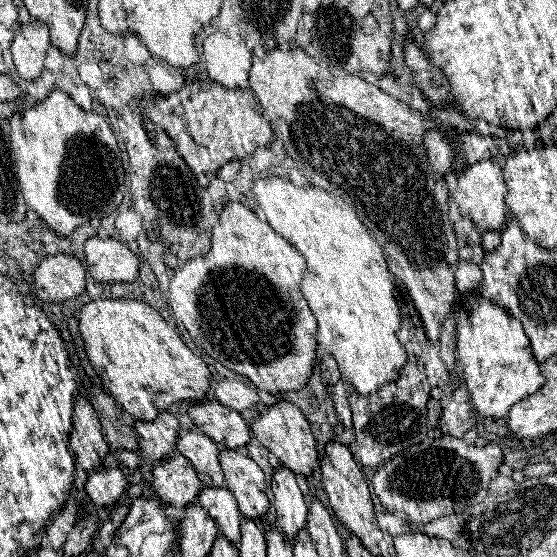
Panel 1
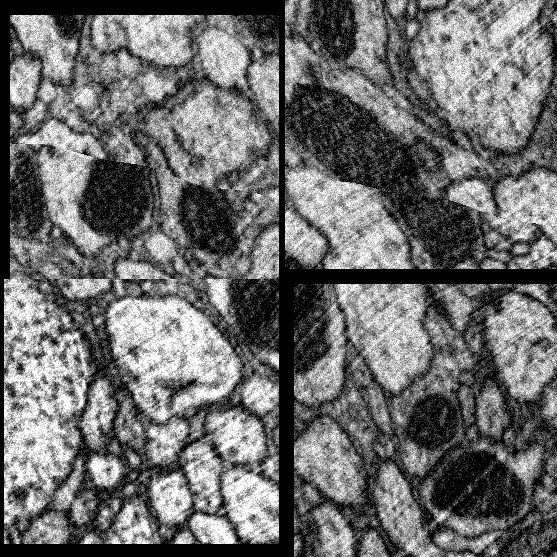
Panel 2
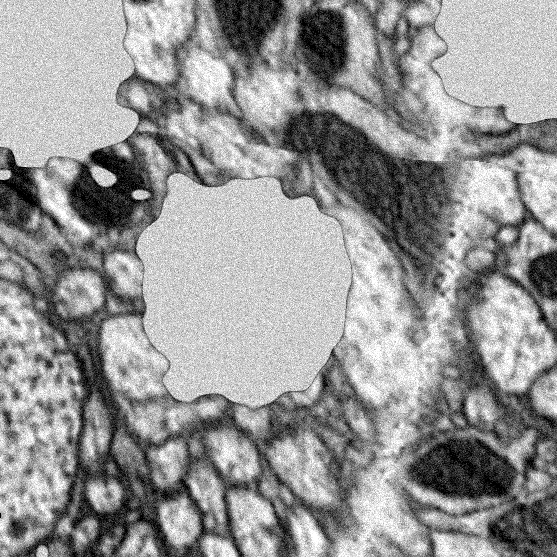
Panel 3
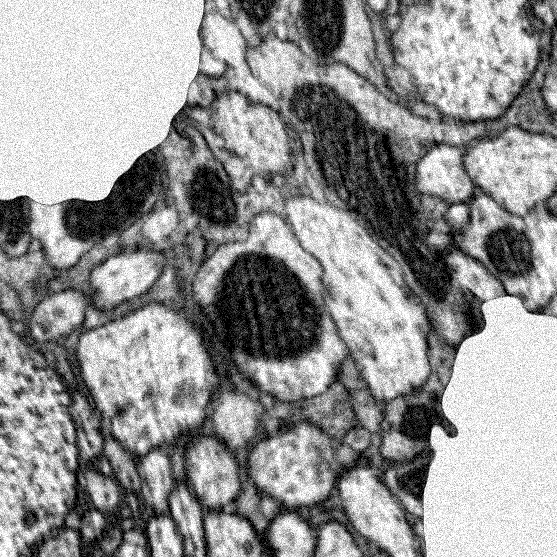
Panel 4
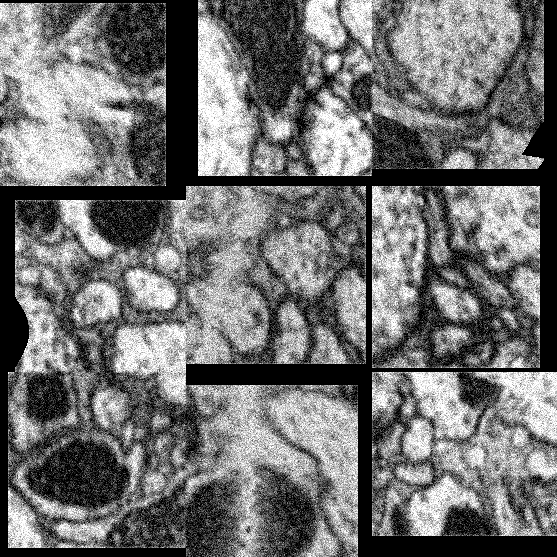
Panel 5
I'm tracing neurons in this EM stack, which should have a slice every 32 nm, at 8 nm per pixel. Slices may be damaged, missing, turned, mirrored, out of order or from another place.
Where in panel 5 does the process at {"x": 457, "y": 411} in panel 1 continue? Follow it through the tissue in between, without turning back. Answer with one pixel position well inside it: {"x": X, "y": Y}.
{"x": 111, "y": 407}

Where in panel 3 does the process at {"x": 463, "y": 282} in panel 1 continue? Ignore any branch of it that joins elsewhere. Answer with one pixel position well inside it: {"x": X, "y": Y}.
{"x": 480, "y": 261}

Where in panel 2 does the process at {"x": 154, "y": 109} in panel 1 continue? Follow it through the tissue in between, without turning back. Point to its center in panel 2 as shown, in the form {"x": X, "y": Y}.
{"x": 206, "y": 135}

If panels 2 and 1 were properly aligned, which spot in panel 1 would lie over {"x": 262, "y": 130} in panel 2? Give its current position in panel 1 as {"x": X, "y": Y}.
{"x": 266, "y": 128}

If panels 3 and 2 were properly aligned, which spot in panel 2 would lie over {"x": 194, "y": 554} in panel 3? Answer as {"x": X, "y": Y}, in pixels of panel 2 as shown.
{"x": 185, "y": 535}

